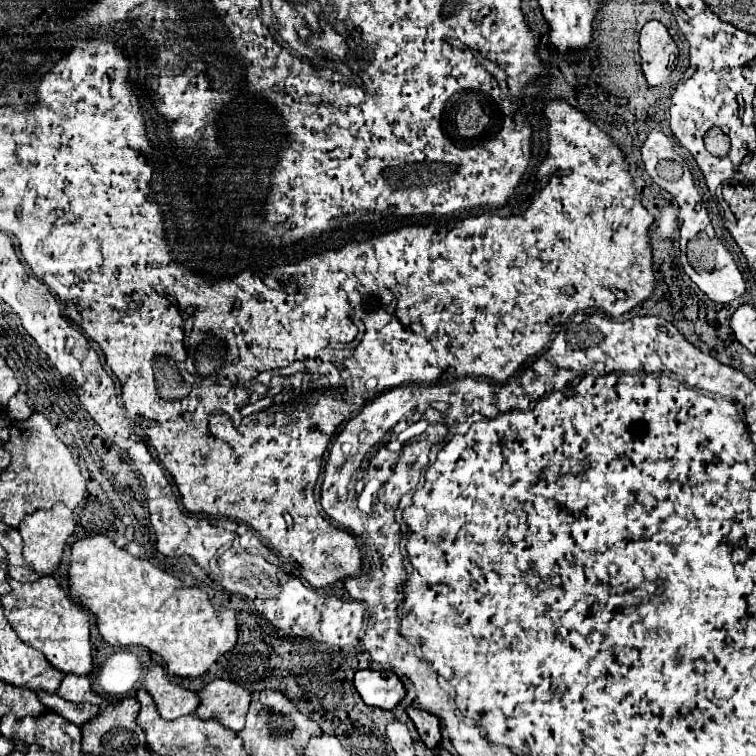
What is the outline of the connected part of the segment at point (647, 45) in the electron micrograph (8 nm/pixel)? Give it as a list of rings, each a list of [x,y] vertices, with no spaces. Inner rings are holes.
[[[651,20],[643,26],[639,42],[643,74],[651,86],[659,86],[675,68],[677,46],[667,28],[657,20]]]

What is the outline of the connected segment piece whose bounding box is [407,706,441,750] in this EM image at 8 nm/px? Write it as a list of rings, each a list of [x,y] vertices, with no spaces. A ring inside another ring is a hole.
[[[413,706],[407,708],[407,714],[409,718],[413,720],[423,744],[431,750],[435,750],[435,744],[441,744],[441,732],[439,732],[439,720],[437,716],[429,714],[429,712],[423,712],[423,710],[417,710]]]

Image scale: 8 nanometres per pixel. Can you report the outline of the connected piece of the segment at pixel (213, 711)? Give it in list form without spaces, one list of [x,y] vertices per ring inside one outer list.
[[[213,680],[201,692],[201,706],[195,712],[199,718],[217,718],[233,732],[243,730],[245,714],[251,702],[251,692],[229,680]]]

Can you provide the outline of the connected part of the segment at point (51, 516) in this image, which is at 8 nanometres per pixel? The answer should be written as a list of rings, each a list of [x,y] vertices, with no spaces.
[[[57,504],[51,512],[33,512],[27,514],[21,524],[17,526],[17,530],[23,536],[23,556],[27,560],[29,566],[35,568],[35,572],[39,572],[39,576],[43,574],[53,574],[59,568],[59,562],[63,558],[63,550],[67,546],[67,540],[75,534],[75,518],[73,512],[65,506],[65,504]]]

